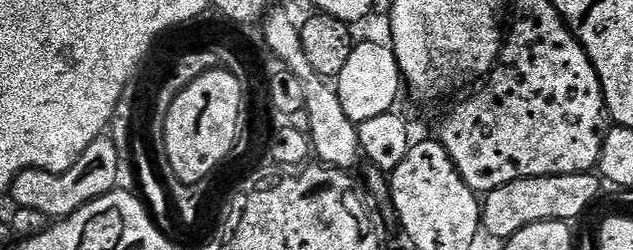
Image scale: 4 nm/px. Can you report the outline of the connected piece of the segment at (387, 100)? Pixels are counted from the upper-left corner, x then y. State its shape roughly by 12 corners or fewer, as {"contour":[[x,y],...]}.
{"contour":[[354,43],[335,77],[356,125],[394,111],[403,77],[388,43]]}

